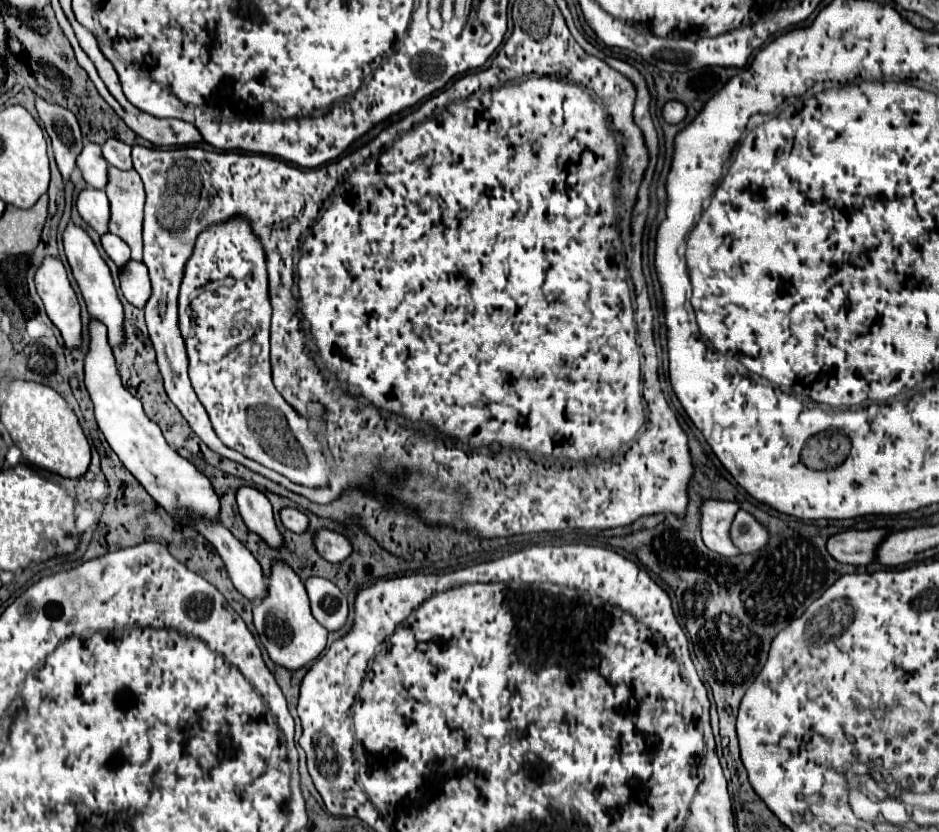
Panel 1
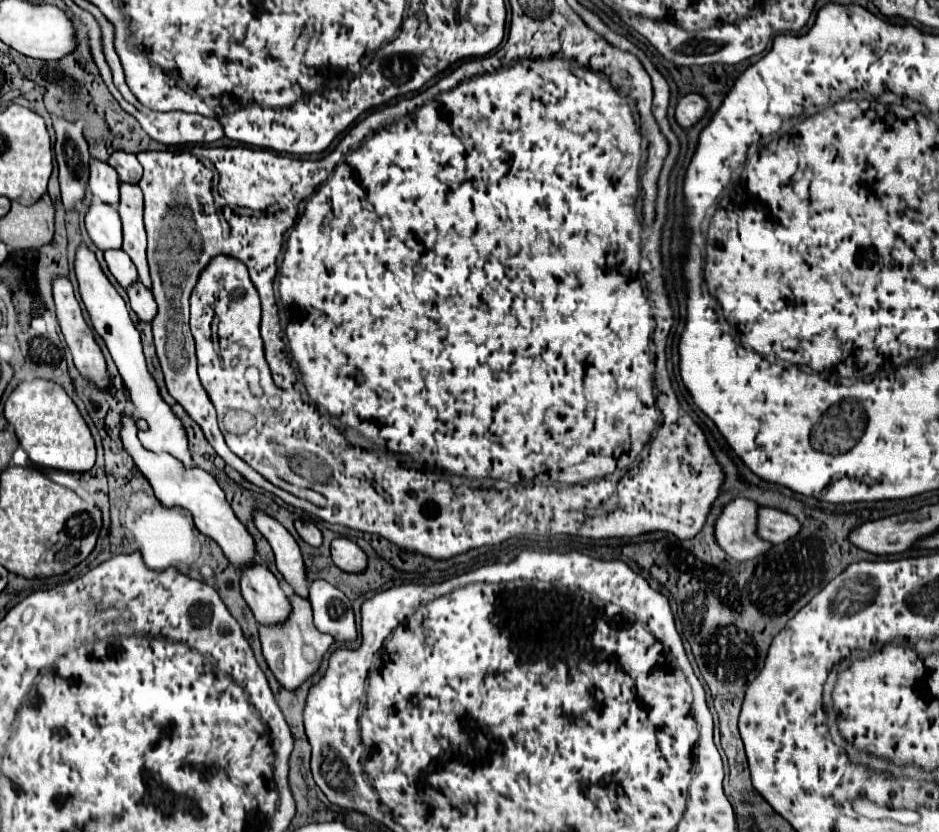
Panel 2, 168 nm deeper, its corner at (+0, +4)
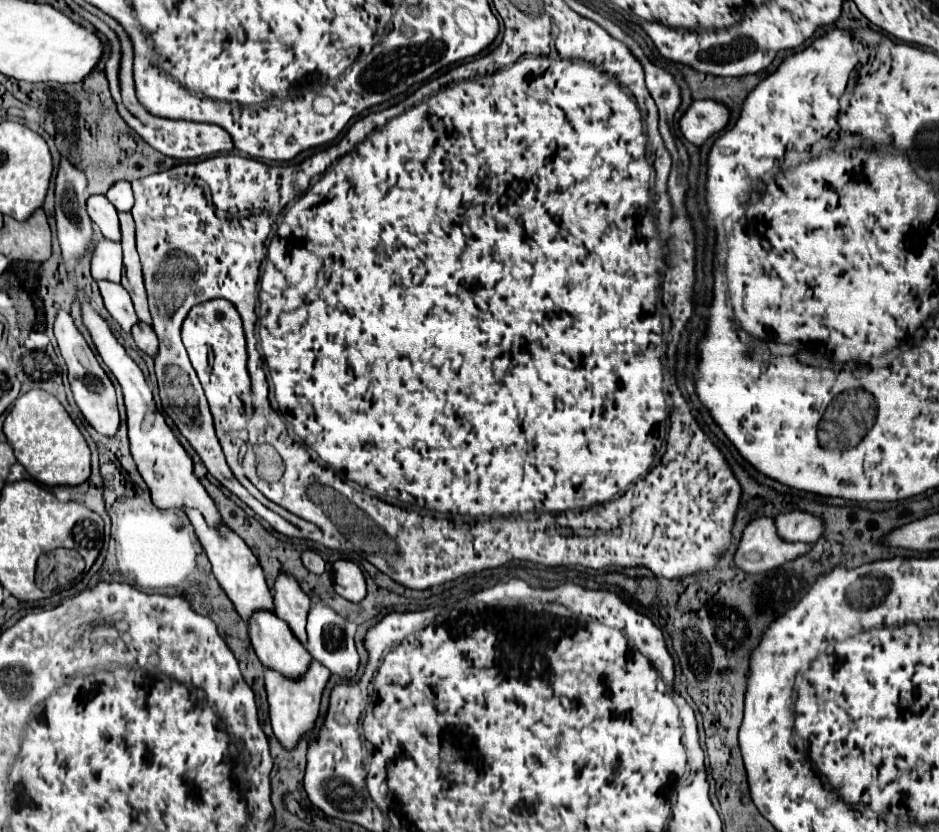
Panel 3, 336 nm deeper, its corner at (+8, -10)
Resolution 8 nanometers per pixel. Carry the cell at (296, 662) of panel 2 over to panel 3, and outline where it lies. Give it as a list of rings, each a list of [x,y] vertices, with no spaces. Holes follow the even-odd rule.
[[[312,660],[312,666],[300,680],[290,680],[280,672],[266,670],[266,692],[268,692],[268,704],[270,704],[272,732],[278,738],[278,742],[284,746],[284,750],[294,750],[300,738],[314,730],[318,712],[320,712],[320,700],[328,684],[328,678],[330,678],[328,668],[324,668],[316,660]]]

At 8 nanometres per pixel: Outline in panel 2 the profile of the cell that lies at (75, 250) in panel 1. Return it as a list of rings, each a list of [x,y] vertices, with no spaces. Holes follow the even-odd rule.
[[[80,244],[76,250],[76,260],[74,260],[74,272],[78,278],[78,286],[80,286],[80,296],[82,302],[90,314],[92,326],[94,330],[102,336],[102,340],[106,342],[106,348],[120,372],[120,376],[124,378],[124,384],[130,390],[130,398],[134,402],[134,418],[142,418],[148,422],[148,430],[140,432],[138,438],[140,442],[152,450],[152,452],[170,452],[172,456],[176,456],[178,460],[184,462],[184,466],[192,464],[190,458],[190,450],[188,450],[188,438],[184,432],[182,422],[172,414],[172,410],[168,408],[168,404],[162,400],[158,386],[154,382],[154,378],[150,376],[146,362],[144,362],[144,354],[142,354],[142,344],[140,344],[140,334],[134,328],[130,314],[126,310],[126,302],[122,300],[122,296],[116,292],[116,288],[112,286],[112,282],[108,280],[108,276],[104,274],[100,262],[96,260],[94,252],[88,250],[88,246]]]

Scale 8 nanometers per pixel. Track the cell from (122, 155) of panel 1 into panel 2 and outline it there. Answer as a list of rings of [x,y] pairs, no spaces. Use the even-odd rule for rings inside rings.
[[[116,150],[116,154],[110,154],[108,164],[118,172],[122,182],[138,182],[142,178],[142,166],[134,154]]]

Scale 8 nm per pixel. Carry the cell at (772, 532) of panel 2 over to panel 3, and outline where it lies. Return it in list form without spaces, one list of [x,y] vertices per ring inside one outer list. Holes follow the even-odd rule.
[[[792,510],[788,514],[776,516],[778,534],[784,540],[802,540],[802,542],[816,542],[824,534],[824,522],[804,510]]]

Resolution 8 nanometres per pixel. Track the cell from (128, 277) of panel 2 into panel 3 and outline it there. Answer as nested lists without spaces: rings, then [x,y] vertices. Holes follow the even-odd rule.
[[[100,280],[98,286],[100,286],[100,294],[102,294],[108,314],[120,324],[120,328],[124,332],[130,332],[130,328],[138,322],[138,316],[134,312],[132,300],[130,300],[128,292],[124,290],[124,286],[106,282],[106,280]]]

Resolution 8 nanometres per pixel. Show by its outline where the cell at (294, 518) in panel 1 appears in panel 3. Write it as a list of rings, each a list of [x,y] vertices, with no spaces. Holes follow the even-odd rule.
[[[306,550],[304,554],[302,554],[302,562],[304,562],[304,566],[310,570],[310,572],[314,572],[314,574],[322,574],[324,572],[324,560],[316,554],[316,552],[312,552],[312,550]]]

